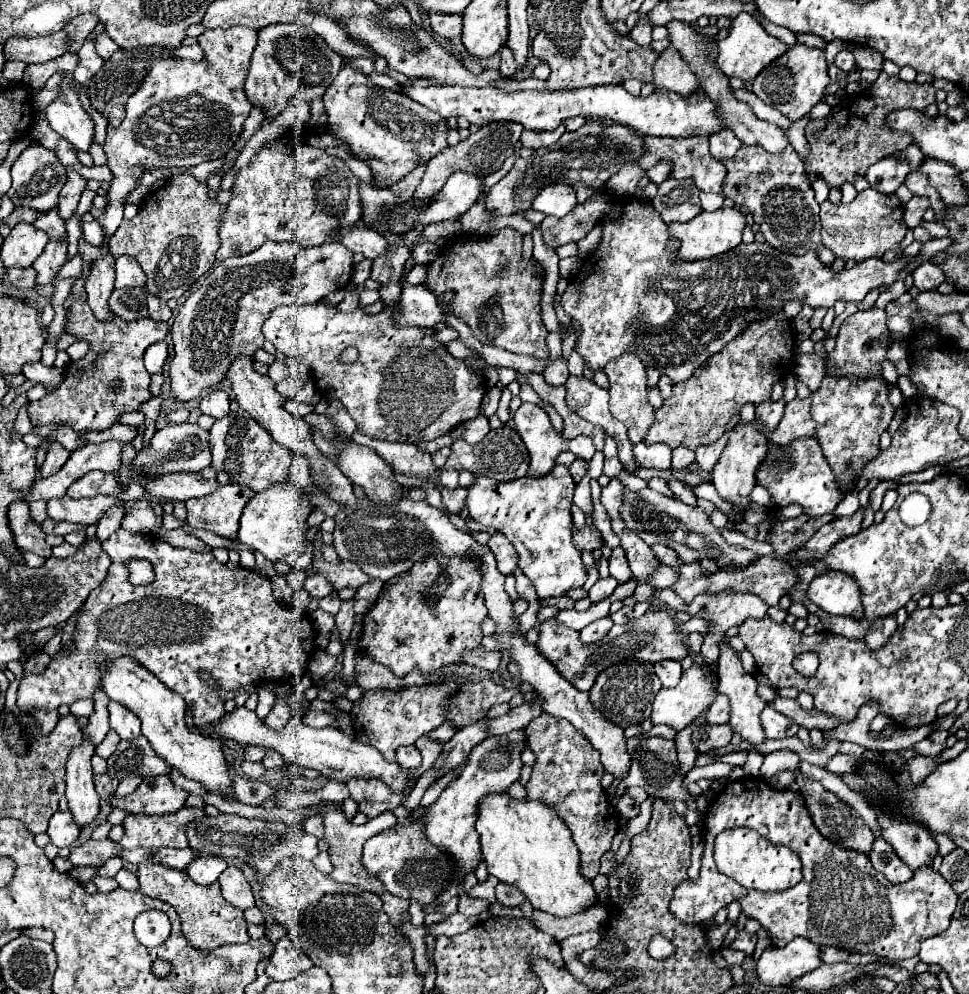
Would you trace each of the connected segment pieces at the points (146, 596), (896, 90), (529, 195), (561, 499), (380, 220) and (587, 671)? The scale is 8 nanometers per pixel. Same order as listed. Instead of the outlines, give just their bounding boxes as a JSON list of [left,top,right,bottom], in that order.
[[17,529,315,727],[805,71,935,187],[487,123,645,215],[467,465,587,599],[361,171,481,235],[535,607,687,691]]

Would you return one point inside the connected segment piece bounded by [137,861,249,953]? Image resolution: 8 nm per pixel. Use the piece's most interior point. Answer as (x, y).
(208, 921)

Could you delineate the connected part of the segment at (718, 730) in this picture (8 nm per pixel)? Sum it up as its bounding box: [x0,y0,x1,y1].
[693,725,733,753]

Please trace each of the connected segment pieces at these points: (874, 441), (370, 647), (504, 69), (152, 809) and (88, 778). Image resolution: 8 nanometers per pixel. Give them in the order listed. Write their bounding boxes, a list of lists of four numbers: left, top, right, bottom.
[[811,377,895,485],[359,555,489,677],[499,45,517,77],[115,775,189,815],[67,739,99,829]]

